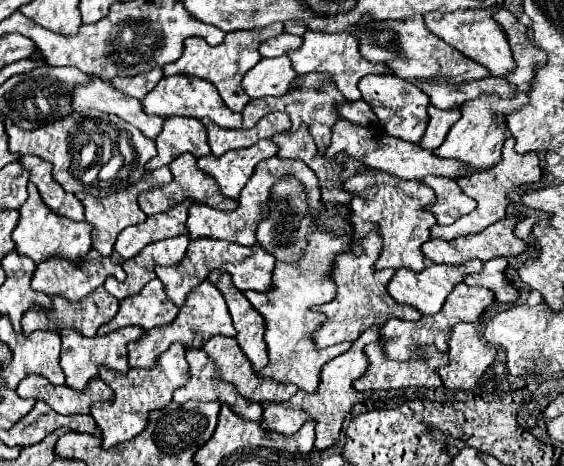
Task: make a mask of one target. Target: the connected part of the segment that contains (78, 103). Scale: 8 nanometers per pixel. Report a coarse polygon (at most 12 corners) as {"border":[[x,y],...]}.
{"border":[[98,77],[74,93],[74,111],[98,109],[134,125],[148,139],[164,127],[162,117],[142,111],[134,97]]}

